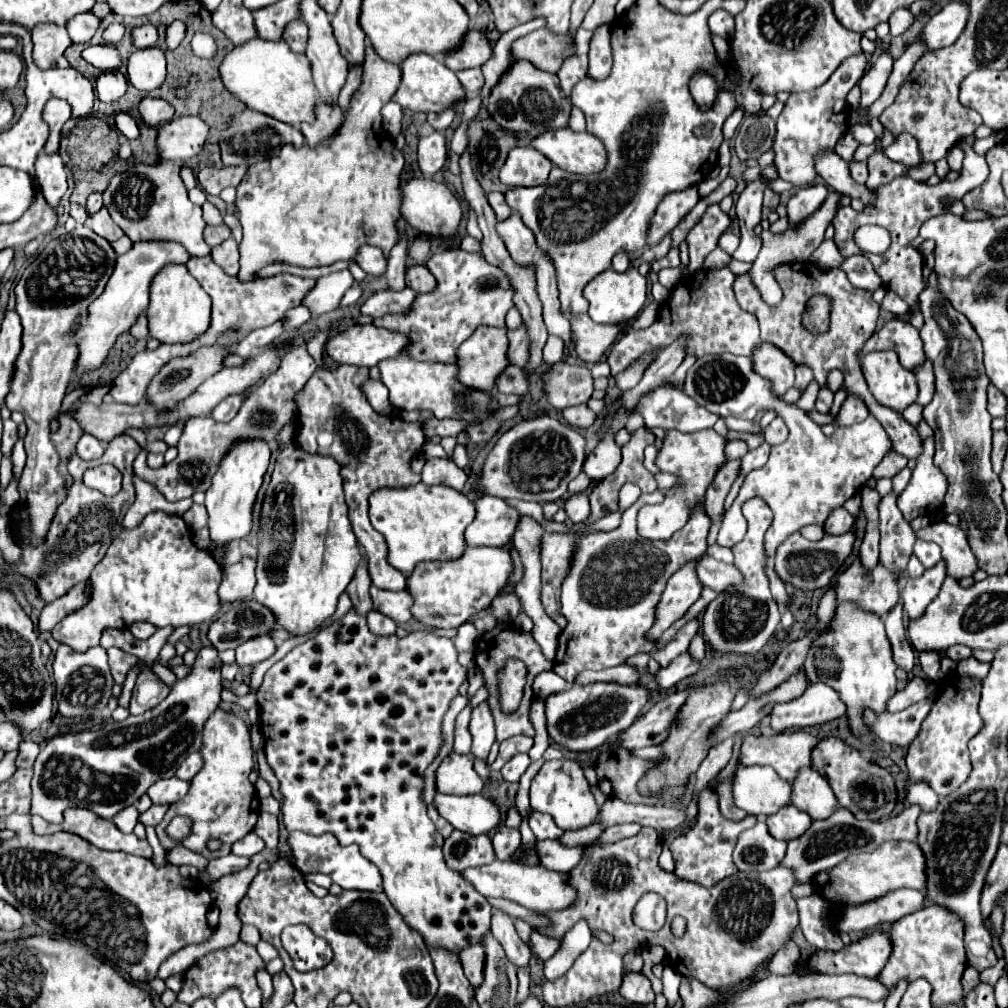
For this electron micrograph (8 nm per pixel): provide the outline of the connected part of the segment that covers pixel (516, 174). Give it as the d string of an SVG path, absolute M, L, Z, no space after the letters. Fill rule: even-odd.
M516 147L510 151L502 171L500 181L508 187L536 187L552 169L552 161L532 147Z

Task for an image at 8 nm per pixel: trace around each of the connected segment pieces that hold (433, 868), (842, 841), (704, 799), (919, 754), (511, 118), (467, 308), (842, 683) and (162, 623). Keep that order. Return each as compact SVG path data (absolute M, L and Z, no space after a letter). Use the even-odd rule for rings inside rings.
M350 609L340 621L334 621L328 627L316 631L304 643L296 645L284 659L274 663L266 671L264 683L258 689L260 729L262 729L262 735L264 735L264 741L266 741L264 751L266 751L268 765L272 767L272 771L276 773L276 777L280 781L282 821L284 821L286 829L288 831L302 831L302 833L308 833L308 835L322 835L322 833L330 831L338 837L338 841L342 845L350 845L350 843L360 845L362 855L366 859L370 859L380 869L382 879L384 879L384 893L388 895L392 905L400 911L404 921L412 929L422 933L422 937L428 945L446 947L446 949L452 949L456 953L460 953L464 947L468 947L472 943L482 941L484 933L490 929L492 907L486 901L486 897L476 893L476 889L468 881L464 881L464 877L460 873L448 869L448 865L444 863L444 857L442 857L444 839L442 839L442 835L438 833L438 829L434 827L434 823L430 821L430 817L426 813L426 803L422 801L422 793L424 793L424 771L436 759L436 755L438 755L438 751L444 743L442 719L448 711L450 701L458 695L460 685L466 683L466 675L468 675L468 671L466 671L466 667L462 667L458 663L458 651L456 651L452 639L438 637L428 629L412 631L406 637L396 637L396 635L376 637L374 633L370 633L370 629L366 625L366 617L360 617L356 613L356 609Z
M908 805L902 813L892 815L888 819L862 821L862 819L856 819L848 809L838 807L832 817L828 817L824 821L814 821L812 827L808 829L808 833L804 833L802 837L798 837L794 841L788 841L788 851L786 851L784 863L780 863L780 867L792 869L798 883L808 883L814 877L814 873L838 865L848 855L874 851L878 845L882 845L884 841L890 841L890 839L916 841L916 835L918 835L916 819L920 813L922 813L920 805Z
M704 787L698 793L696 805L698 805L698 815L696 815L696 821L694 821L690 833L676 839L670 849L672 849L674 861L676 861L676 875L678 877L700 883L704 887L712 887L714 883L718 883L724 877L730 877L730 875L734 875L738 871L734 861L732 861L732 851L736 847L736 839L738 839L740 831L756 825L756 815L748 815L742 821L726 819L720 813L716 789L708 789L708 787Z
M960 677L958 687L946 687L936 703L932 705L928 717L924 719L916 741L912 741L906 757L908 777L910 781L926 779L932 789L946 797L948 793L956 791L970 775L970 759L968 759L968 741L982 729L982 717L978 713L978 699L980 699L980 681L974 677Z
M516 61L514 67L508 73L504 73L500 83L494 85L486 107L500 127L530 135L540 135L544 133L544 129L568 127L572 109L568 97L562 95L558 75L542 71L530 61Z
M462 249L436 253L428 259L426 266L438 279L436 291L418 295L416 301L412 301L412 309L408 313L378 317L374 319L374 325L412 337L412 345L408 345L408 349L404 349L400 355L408 355L414 361L456 363L458 347L474 333L478 325L506 327L504 317L514 305L514 291L498 267L486 263L484 257L466 253Z
M840 603L834 611L834 617L830 619L830 623L820 625L818 627L820 633L816 635L816 639L812 641L810 649L808 649L808 657L804 661L804 669L808 673L808 677L818 677L820 681L824 681L826 685L830 685L832 689L836 689L840 693L840 699L846 703L848 707L848 721L850 721L850 729L856 737L862 735L870 735L870 729L864 725L862 721L862 713L864 709L872 709L874 713L884 713L886 711L886 701L896 693L896 663L892 657L892 649L890 649L890 641L884 633L884 619L878 617L876 613L864 611L860 609L856 603Z
M164 511L148 513L148 517L144 517L140 525L136 525L134 529L122 529L116 541L112 541L104 559L94 567L90 575L90 583L92 583L90 601L78 611L64 617L54 627L52 637L58 643L66 643L76 651L84 651L100 643L104 629L126 629L128 625L138 621L148 621L154 627L166 627L166 625L194 627L216 615L220 607L218 595L216 595L220 579L222 579L220 565L212 559L208 551L200 551L192 543L192 533L188 525L182 521L182 517L168 515Z

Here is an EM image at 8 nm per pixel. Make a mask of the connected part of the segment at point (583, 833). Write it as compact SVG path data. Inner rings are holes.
M592 823L584 829L576 829L576 831L564 831L564 835L560 837L560 843L562 845L586 845L586 843L592 843L596 841L596 837L600 837L602 833L602 825L598 823Z

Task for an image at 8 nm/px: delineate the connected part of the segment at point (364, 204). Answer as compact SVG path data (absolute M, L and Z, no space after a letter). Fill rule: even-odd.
M366 41L366 61L364 61L364 75L362 85L354 93L350 101L350 109L344 115L346 121L338 131L338 137L322 147L310 149L304 145L296 149L292 145L282 147L279 154L264 161L256 163L248 169L248 181L242 181L236 191L236 209L238 219L244 227L244 237L240 243L240 281L254 281L256 273L272 263L288 263L300 267L322 267L334 261L350 261L356 257L360 247L376 245L384 249L388 257L390 249L398 241L396 235L396 221L400 217L400 173L404 169L404 155L394 147L388 135L384 137L380 109L392 99L400 85L400 65L384 61ZM270 171L272 179L262 183L260 173Z

